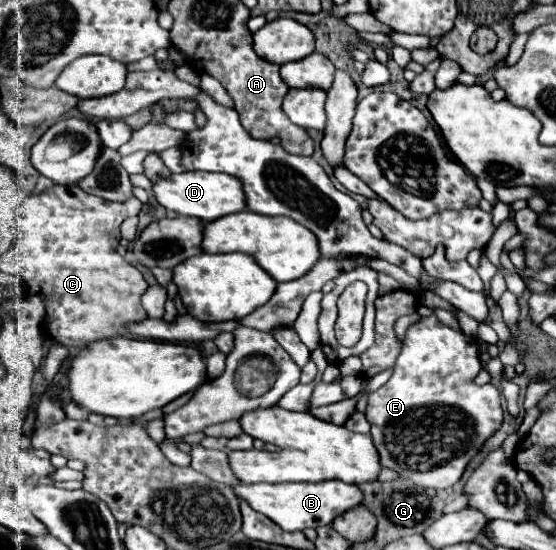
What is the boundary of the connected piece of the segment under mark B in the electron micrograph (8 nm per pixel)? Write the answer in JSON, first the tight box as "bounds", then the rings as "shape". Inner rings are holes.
{"bounds":[235,481,363,531],"shape":[[[321,481],[321,483],[257,483],[257,485],[235,485],[235,495],[249,503],[249,507],[257,513],[263,513],[271,521],[275,521],[283,531],[303,531],[307,527],[323,527],[331,525],[335,517],[345,513],[357,503],[363,503],[361,491],[357,485],[349,485],[343,481]]]}

